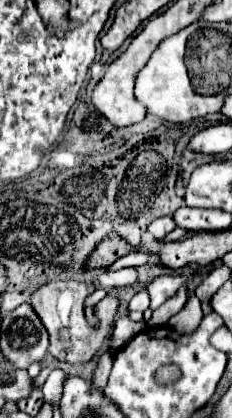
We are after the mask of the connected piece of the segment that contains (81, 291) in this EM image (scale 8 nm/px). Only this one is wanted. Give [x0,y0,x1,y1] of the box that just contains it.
[29,280,111,364]

